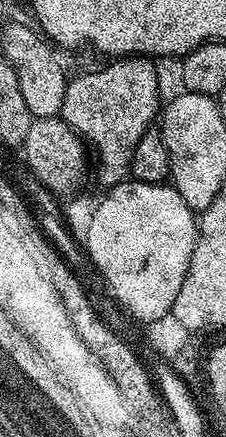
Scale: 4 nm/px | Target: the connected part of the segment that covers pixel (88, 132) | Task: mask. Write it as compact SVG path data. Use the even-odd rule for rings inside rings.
M124 56L104 64L107 65L96 72L83 72L80 76L72 75L68 79L61 118L93 153L94 167L95 164L99 167L95 176L104 184L104 189L110 190L128 179L133 162L133 150L137 150L141 134L145 134L148 128L156 123L161 112L161 100L159 104L159 72L155 69L154 59L146 56Z

